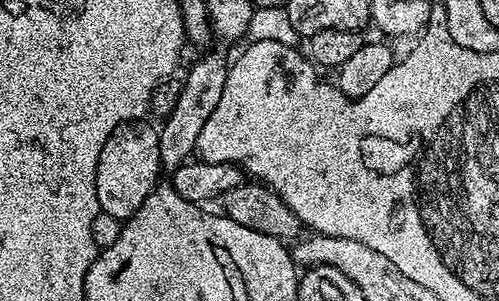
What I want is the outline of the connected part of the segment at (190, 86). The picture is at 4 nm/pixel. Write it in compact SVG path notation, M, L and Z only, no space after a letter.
M208 52L185 74L180 84L178 102L174 102L174 110L170 110L170 114L163 117L158 128L161 169L175 170L193 155L198 134L202 134L202 126L206 126L210 114L214 114L214 106L218 106L218 102L222 99L222 86L226 86L229 67L229 57L224 57L220 52Z

